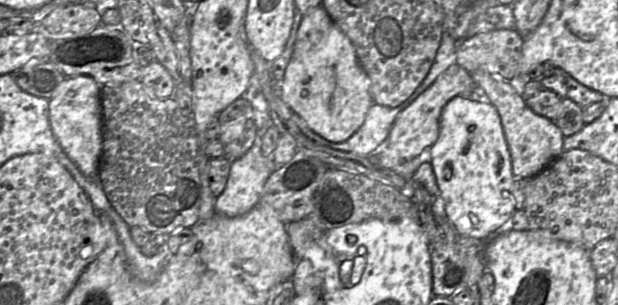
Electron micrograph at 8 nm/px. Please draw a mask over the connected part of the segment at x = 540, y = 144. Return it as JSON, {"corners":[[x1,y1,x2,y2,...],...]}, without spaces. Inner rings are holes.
{"corners":[[476,70,470,74,478,89,500,115,516,179,528,180,536,176,562,154,564,136,561,130,550,119,537,115,527,106,518,86,484,70]]}

